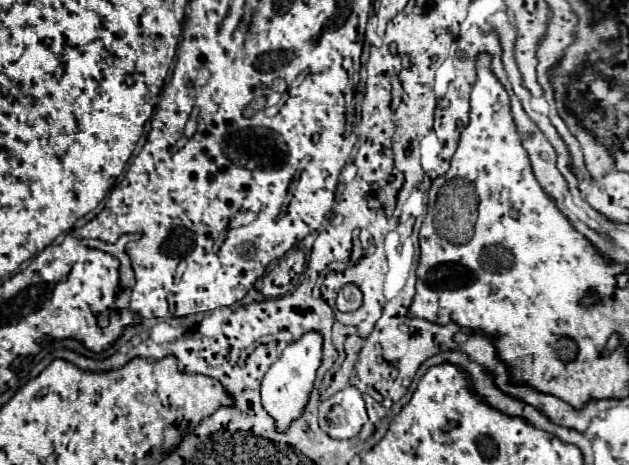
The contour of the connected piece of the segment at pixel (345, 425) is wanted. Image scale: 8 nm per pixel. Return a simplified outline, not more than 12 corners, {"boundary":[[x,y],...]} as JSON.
{"boundary":[[352,385],[322,401],[320,427],[332,439],[358,435],[368,421]]}

